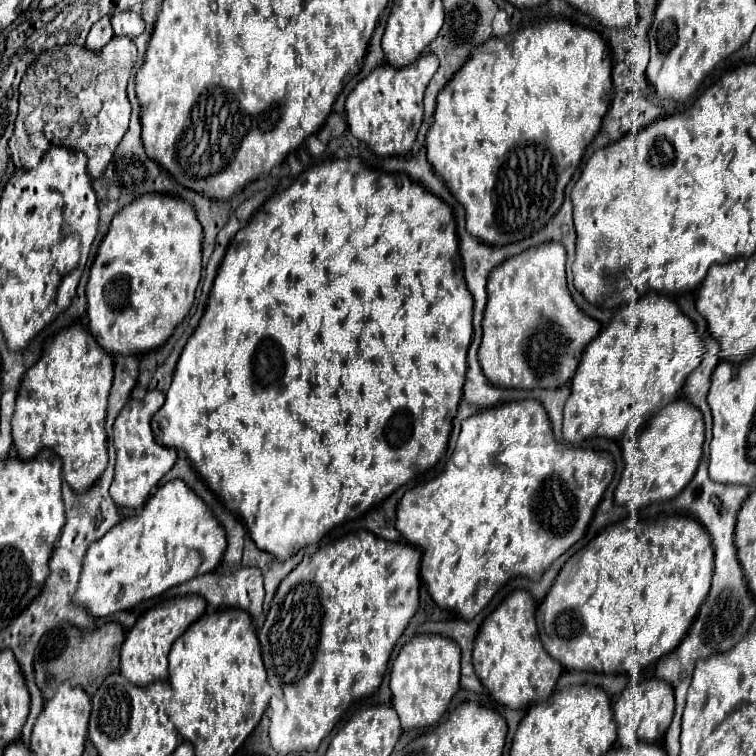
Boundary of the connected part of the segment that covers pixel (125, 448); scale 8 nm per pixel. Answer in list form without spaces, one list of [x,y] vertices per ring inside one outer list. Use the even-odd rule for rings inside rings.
[[[150,390],[142,400],[128,400],[114,422],[114,448],[116,448],[116,472],[110,488],[110,496],[118,506],[124,508],[142,508],[152,492],[152,488],[160,482],[160,478],[176,464],[176,450],[158,446],[154,434],[150,430],[150,420],[156,410],[164,404],[164,396],[160,390]]]

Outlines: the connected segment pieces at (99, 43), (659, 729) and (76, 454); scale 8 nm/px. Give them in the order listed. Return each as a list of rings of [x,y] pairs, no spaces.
[[[104,16],[104,18],[100,18],[100,20],[92,26],[92,30],[88,32],[86,48],[98,52],[98,50],[102,50],[102,48],[110,42],[112,36],[114,36],[114,34],[112,34],[112,26],[110,26],[110,16]]]
[[[660,678],[628,684],[614,704],[614,720],[618,724],[618,738],[622,746],[634,746],[638,742],[662,742],[666,728],[674,714],[674,692],[670,684]]]
[[[70,324],[68,328],[60,330],[54,338],[46,342],[40,360],[26,372],[22,384],[18,388],[16,410],[12,416],[12,438],[22,460],[30,460],[36,456],[38,450],[52,448],[62,458],[62,474],[64,480],[72,486],[74,492],[88,490],[106,470],[108,464],[108,450],[106,450],[106,432],[104,432],[104,418],[106,418],[106,402],[114,382],[114,364],[112,356],[98,348],[94,336],[90,336],[88,328],[82,324]]]

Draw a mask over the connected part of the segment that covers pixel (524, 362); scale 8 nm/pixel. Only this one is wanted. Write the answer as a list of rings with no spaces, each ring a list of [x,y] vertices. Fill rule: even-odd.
[[[548,242],[504,260],[488,276],[484,338],[478,362],[486,380],[500,388],[548,390],[564,386],[576,372],[586,344],[600,332],[600,322],[584,314],[566,286],[566,248]]]

